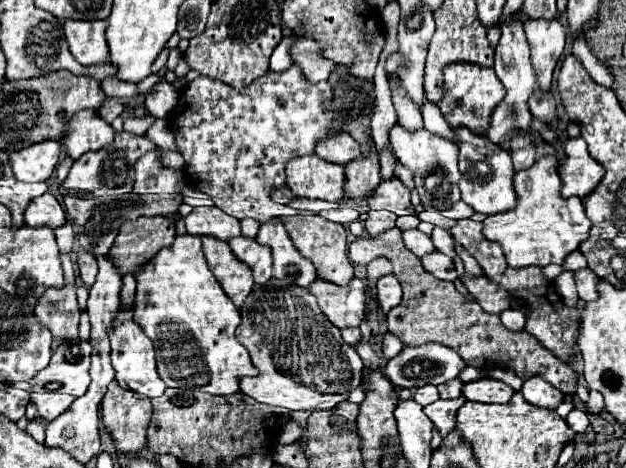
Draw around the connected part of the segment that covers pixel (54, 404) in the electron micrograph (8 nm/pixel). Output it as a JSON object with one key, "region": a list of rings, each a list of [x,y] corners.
{"region":[[[58,390],[56,392],[32,392],[30,402],[36,404],[38,418],[48,422],[48,420],[56,420],[62,412],[66,412],[66,408],[70,408],[70,404],[74,402],[74,396],[62,394]]]}

